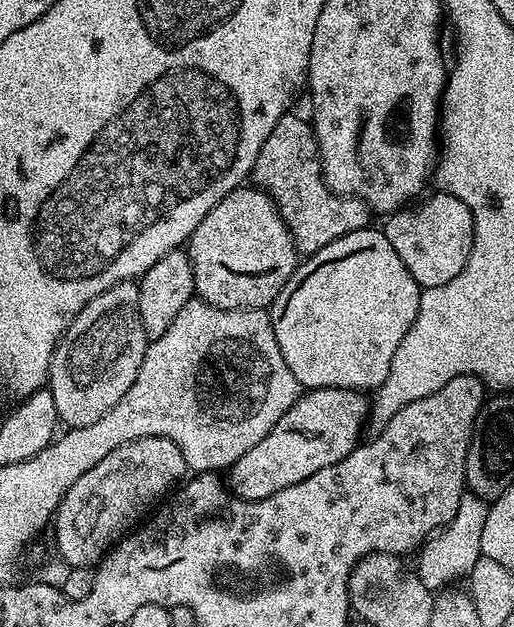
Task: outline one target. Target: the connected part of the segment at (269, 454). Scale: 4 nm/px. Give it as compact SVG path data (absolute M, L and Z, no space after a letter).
M320 388L299 393L296 404L276 420L272 432L230 466L228 486L233 497L244 502L264 500L284 488L292 488L292 484L300 484L300 480L308 480L312 472L344 460L359 446L362 425L365 427L367 422L368 398L361 390Z

